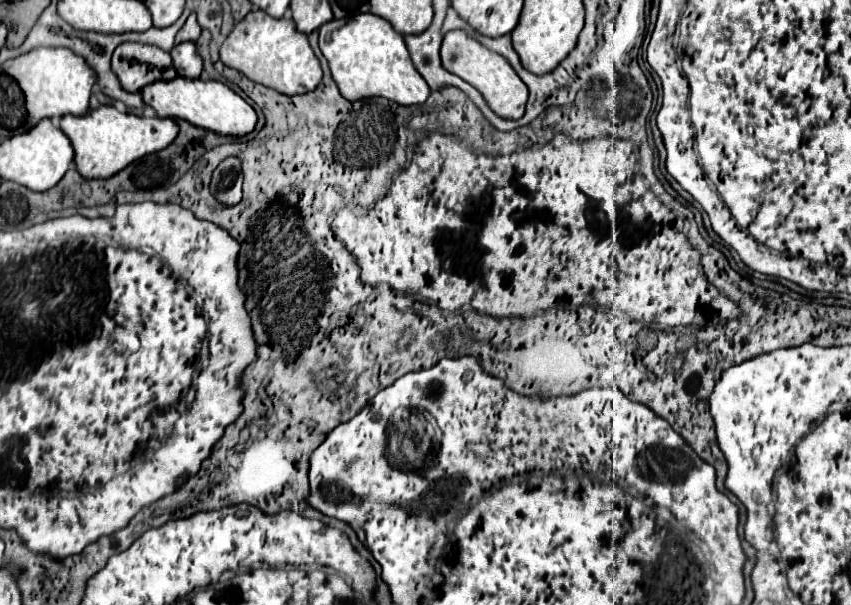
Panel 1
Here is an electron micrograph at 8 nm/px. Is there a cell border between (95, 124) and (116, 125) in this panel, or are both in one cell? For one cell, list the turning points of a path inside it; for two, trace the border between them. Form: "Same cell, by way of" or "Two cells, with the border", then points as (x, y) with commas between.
Same cell, by way of (101, 129)

